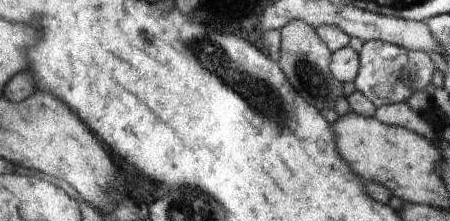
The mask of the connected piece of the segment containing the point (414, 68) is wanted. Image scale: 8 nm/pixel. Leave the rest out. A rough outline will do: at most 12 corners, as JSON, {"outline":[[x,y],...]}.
{"outline":[[364,42],[355,88],[376,107],[408,101],[434,75],[430,54]]}

